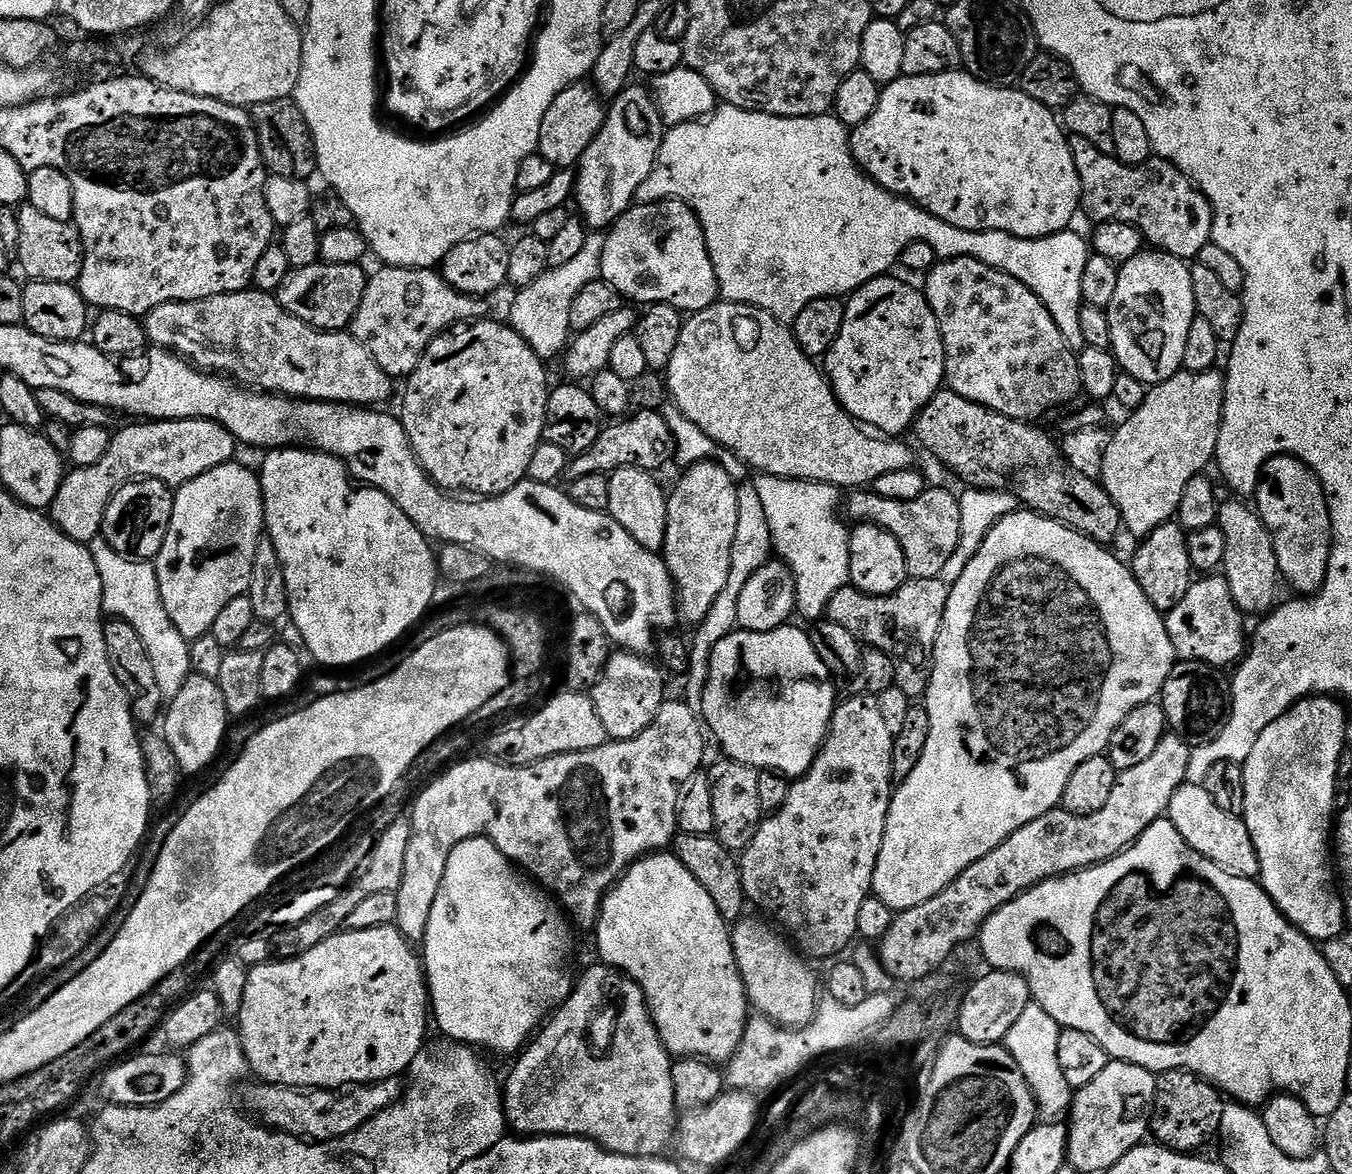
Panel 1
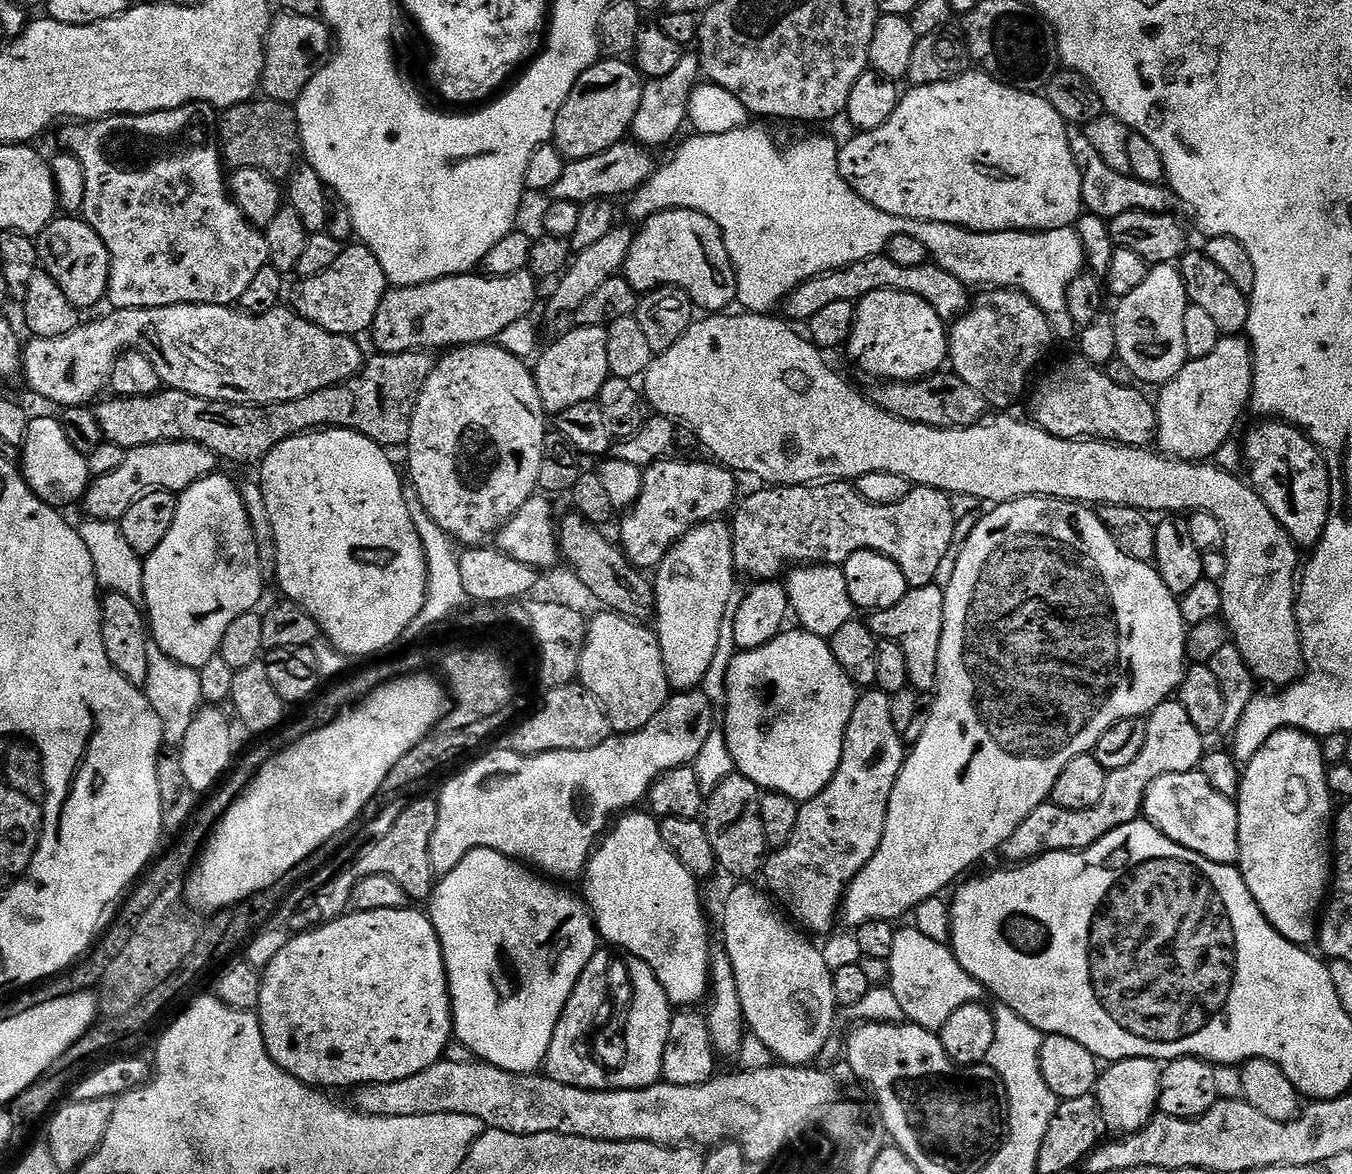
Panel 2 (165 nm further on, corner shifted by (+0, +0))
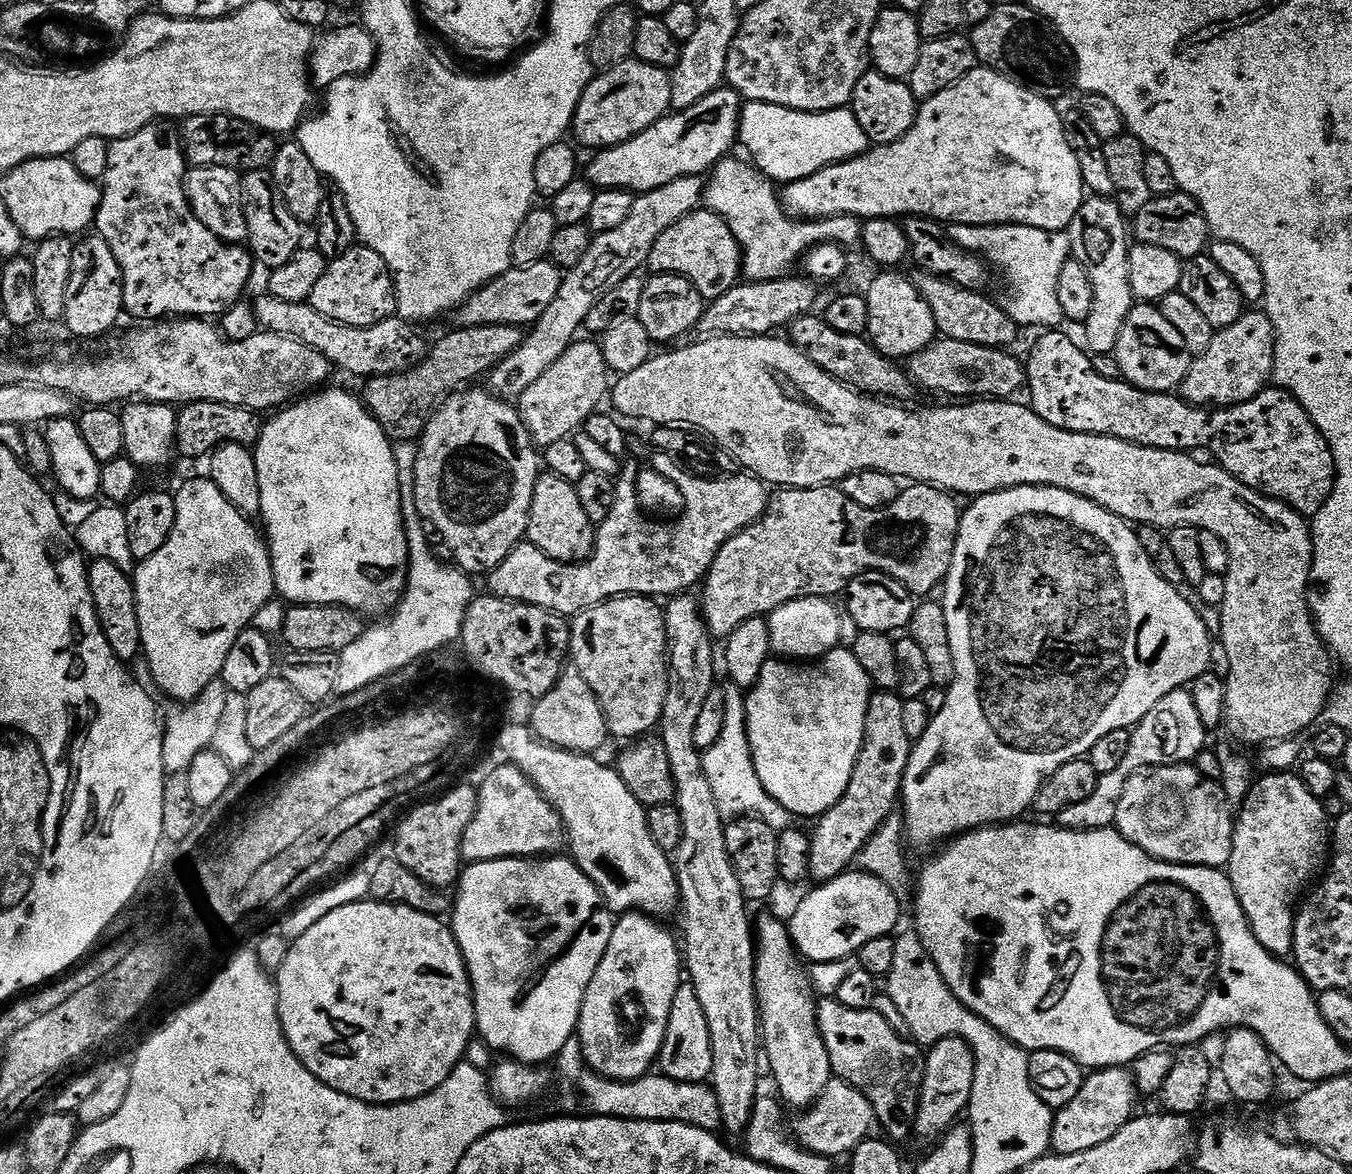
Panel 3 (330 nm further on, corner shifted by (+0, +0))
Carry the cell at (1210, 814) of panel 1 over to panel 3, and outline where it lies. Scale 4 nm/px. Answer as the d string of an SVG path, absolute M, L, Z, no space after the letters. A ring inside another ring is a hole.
M1163 764L1160 768L1139 768L1126 782L1118 802L1115 831L1146 854L1171 864L1193 864L1203 868L1223 869L1232 853L1234 812L1227 796L1215 780L1208 780L1194 766Z

